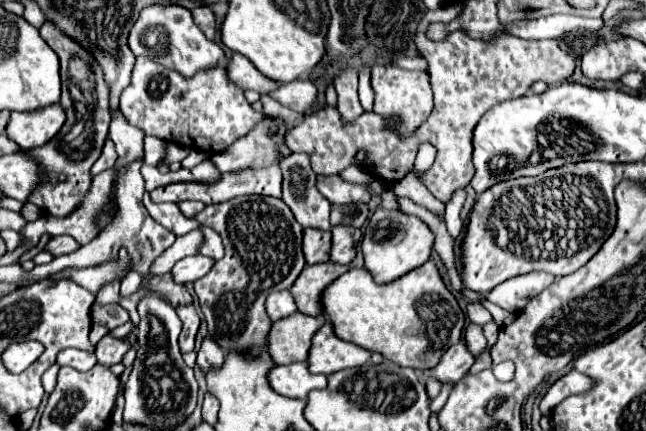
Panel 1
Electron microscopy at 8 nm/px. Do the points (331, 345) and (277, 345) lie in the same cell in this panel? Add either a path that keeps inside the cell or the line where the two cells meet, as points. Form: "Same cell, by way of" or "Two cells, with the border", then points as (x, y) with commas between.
Two cells, with the border (307, 361), (308, 354), (311, 348), (312, 338), (314, 337), (314, 334), (316, 334), (316, 332), (327, 321)

